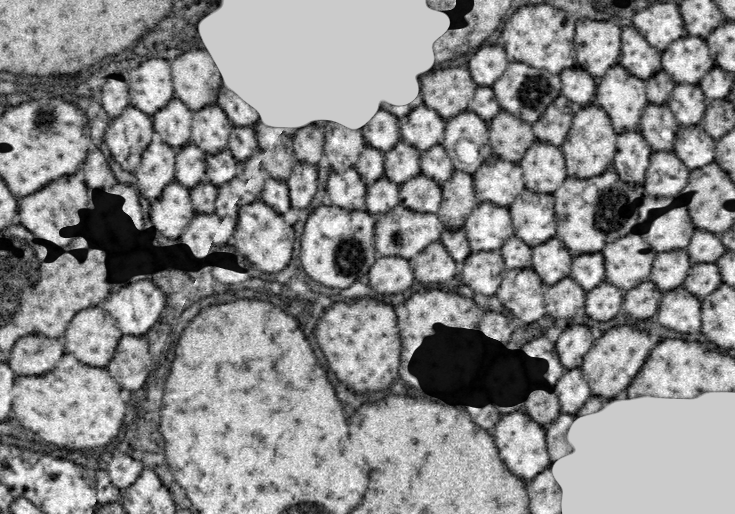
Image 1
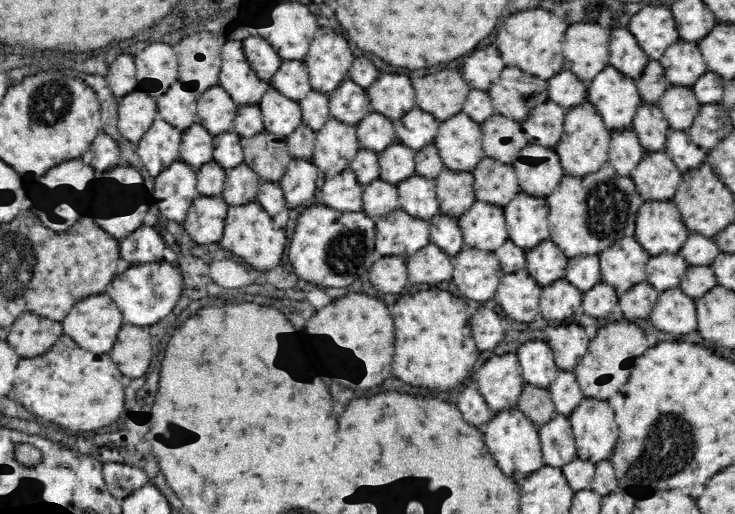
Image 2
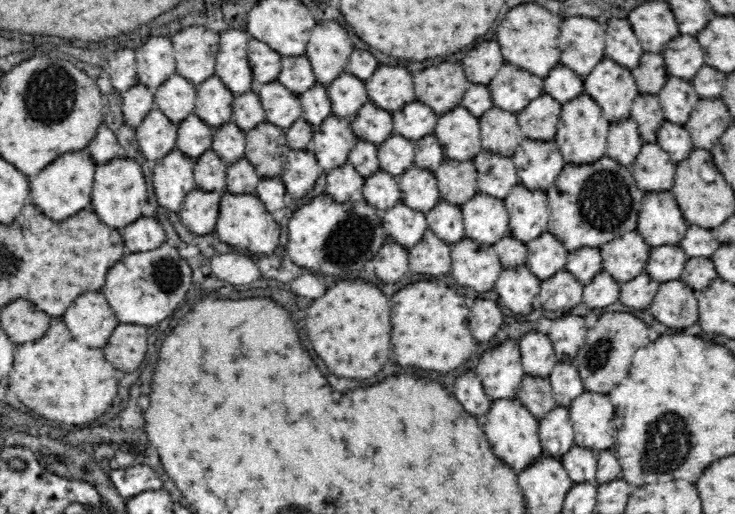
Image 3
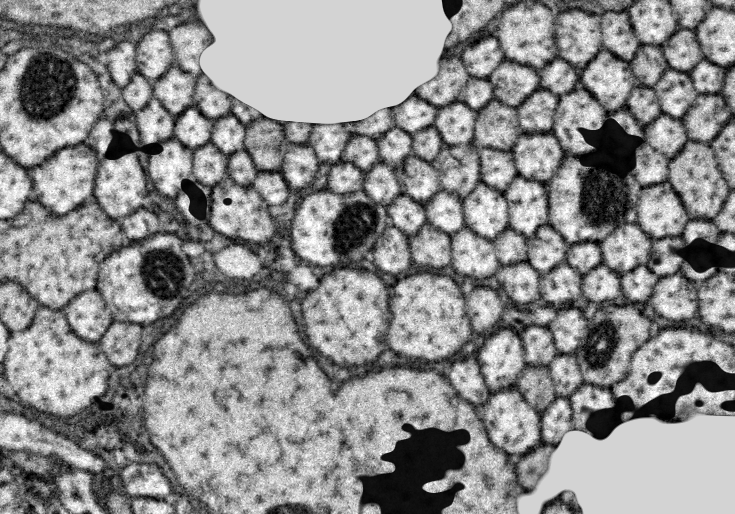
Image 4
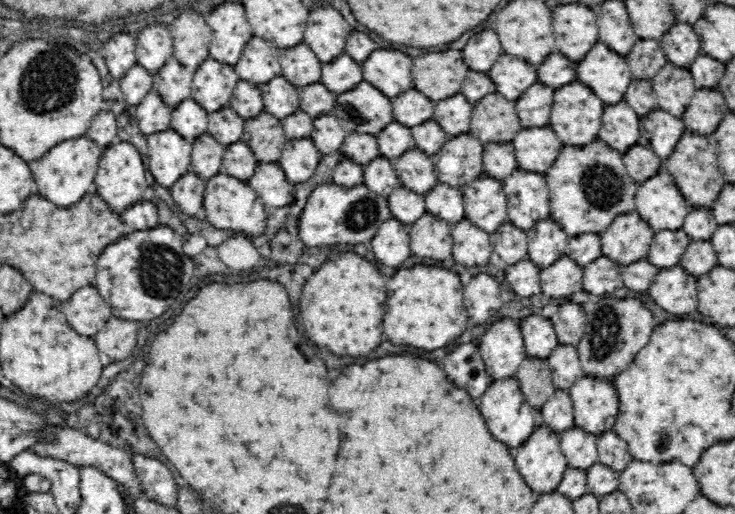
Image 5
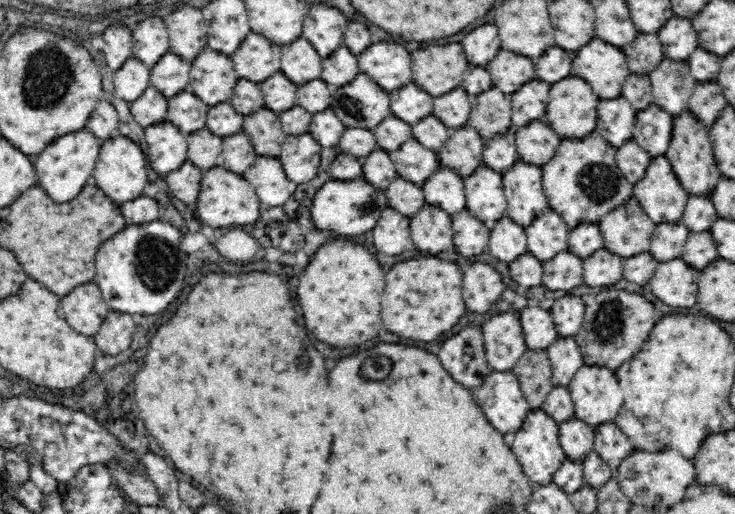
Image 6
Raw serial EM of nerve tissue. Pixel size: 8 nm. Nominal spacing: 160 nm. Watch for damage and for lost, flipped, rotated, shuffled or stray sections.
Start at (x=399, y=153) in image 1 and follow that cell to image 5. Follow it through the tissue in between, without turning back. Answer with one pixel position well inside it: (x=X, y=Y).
(x=397, y=139)

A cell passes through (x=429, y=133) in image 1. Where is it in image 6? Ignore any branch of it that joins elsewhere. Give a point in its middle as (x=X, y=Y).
(x=412, y=104)

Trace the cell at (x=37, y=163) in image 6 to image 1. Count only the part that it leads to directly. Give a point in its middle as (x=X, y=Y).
(x=58, y=214)

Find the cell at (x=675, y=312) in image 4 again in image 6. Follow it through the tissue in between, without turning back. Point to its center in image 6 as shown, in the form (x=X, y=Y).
(x=676, y=283)

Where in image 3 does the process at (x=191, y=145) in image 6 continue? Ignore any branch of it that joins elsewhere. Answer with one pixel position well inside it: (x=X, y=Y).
(x=210, y=171)

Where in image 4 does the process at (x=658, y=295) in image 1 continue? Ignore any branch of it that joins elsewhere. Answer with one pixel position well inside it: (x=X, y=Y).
(x=639, y=286)

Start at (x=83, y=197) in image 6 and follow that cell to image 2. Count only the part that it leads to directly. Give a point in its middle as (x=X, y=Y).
(x=17, y=268)

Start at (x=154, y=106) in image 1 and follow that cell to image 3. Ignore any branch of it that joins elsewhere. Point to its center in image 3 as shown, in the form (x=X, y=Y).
(x=156, y=63)

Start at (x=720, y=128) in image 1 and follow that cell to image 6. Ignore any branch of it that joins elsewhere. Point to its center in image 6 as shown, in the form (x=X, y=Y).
(x=706, y=103)

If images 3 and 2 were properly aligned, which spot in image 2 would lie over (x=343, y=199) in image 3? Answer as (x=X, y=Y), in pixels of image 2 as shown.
(x=343, y=199)

